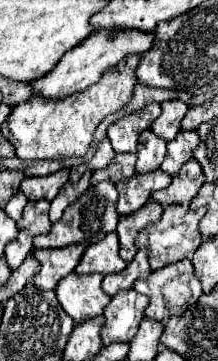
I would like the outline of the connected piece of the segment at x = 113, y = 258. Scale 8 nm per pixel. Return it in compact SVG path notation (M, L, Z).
M115 232L107 234L103 240L91 244L81 262L77 264L77 274L113 274L125 268L125 260L119 256L119 238Z

